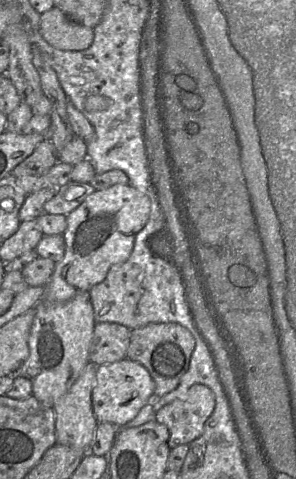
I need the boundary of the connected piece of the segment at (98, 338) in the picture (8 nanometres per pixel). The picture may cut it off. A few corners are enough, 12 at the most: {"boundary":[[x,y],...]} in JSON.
{"boundary":[[95,323],[90,362],[127,358],[131,330]]}

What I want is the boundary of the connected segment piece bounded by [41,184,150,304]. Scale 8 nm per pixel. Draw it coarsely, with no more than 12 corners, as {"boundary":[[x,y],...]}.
{"boundary":[[93,191],[66,216],[41,301],[89,292],[129,258],[149,197]]}

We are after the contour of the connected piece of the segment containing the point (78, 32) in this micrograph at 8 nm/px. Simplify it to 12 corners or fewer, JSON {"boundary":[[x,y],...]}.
{"boundary":[[60,9],[40,14],[43,39],[62,51],[81,51],[93,28]]}

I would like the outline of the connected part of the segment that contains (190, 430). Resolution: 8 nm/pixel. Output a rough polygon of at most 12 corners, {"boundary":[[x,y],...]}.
{"boundary":[[194,384],[160,408],[169,448],[200,437],[214,406],[210,388]]}

